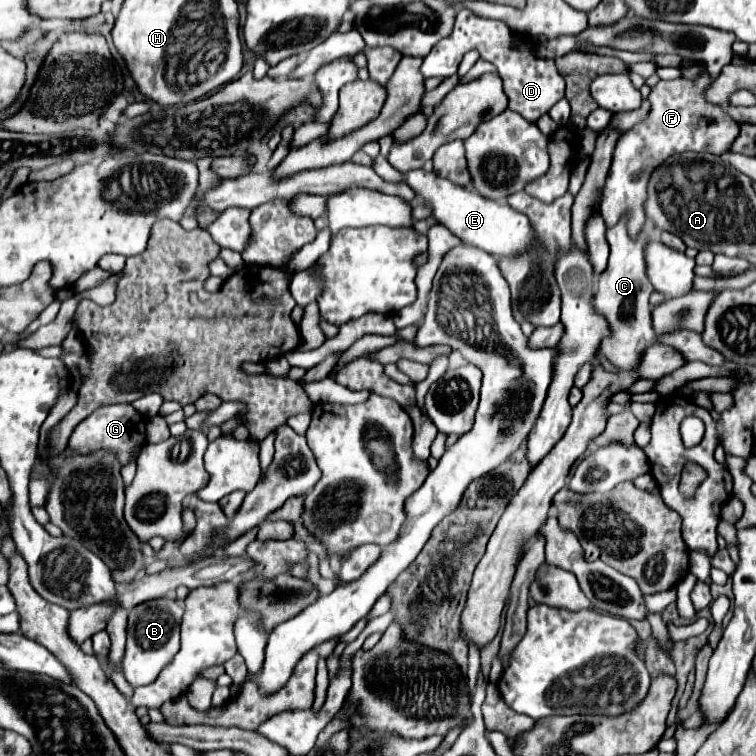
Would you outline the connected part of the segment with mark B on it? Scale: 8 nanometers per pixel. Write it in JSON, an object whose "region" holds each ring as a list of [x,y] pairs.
{"region":[[[157,598],[157,600],[141,602],[129,612],[123,675],[133,688],[153,682],[159,676],[159,672],[179,652],[179,624],[181,624],[181,618],[183,618],[183,606],[175,598]]]}

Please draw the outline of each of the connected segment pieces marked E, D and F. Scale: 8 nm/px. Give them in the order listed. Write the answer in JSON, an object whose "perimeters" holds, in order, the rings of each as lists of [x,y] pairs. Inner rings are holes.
{"perimeters":[[[[421,168],[407,172],[407,184],[413,186],[413,190],[425,198],[425,202],[433,208],[433,216],[469,246],[477,246],[489,254],[509,256],[525,252],[535,240],[535,234],[525,214],[513,210],[507,204],[483,198],[473,190],[455,186],[449,180],[441,180],[433,170]]],[[[465,8],[457,12],[453,32],[441,42],[437,42],[433,50],[425,56],[421,74],[425,78],[453,76],[453,72],[457,72],[457,66],[461,64],[463,56],[469,50],[477,50],[483,60],[489,60],[497,66],[497,72],[503,80],[504,91],[509,98],[509,110],[519,112],[525,120],[537,122],[539,116],[547,114],[551,106],[563,98],[565,80],[557,72],[553,58],[539,58],[535,54],[537,52],[535,42],[515,42],[513,30],[503,20],[481,18]]],[[[703,72],[695,82],[683,78],[671,82],[663,80],[663,84],[655,86],[657,90],[651,90],[651,114],[643,124],[637,124],[631,130],[623,132],[613,152],[613,162],[599,208],[607,228],[615,226],[621,218],[625,218],[629,236],[633,240],[637,238],[637,234],[647,222],[643,202],[647,198],[649,174],[671,154],[695,150],[719,156],[723,152],[729,152],[729,146],[739,136],[739,124],[733,122],[733,118],[729,118],[723,110],[719,110],[719,106],[705,102],[703,94],[711,82],[713,80],[707,76],[707,72]]]]}

